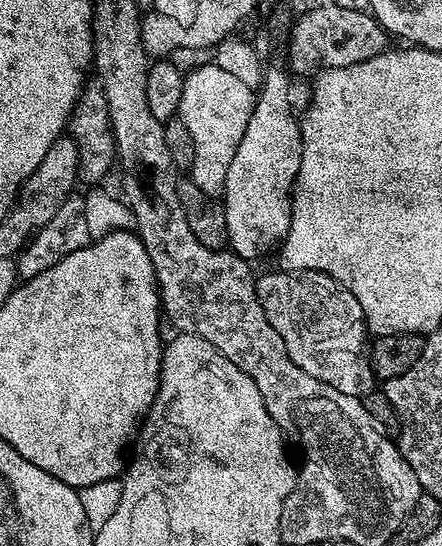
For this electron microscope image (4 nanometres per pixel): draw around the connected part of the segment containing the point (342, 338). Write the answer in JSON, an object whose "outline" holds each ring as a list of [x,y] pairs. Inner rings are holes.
{"outline":[[[275,269],[256,275],[256,292],[258,301],[262,305],[262,313],[274,329],[278,329],[278,337],[286,345],[286,353],[310,377],[322,381],[326,385],[334,385],[338,393],[346,393],[350,397],[360,399],[370,394],[377,386],[378,380],[372,373],[372,368],[366,358],[366,340],[370,332],[364,321],[362,305],[358,305],[358,297],[350,293],[334,277],[330,277],[321,271],[286,271]]]}

